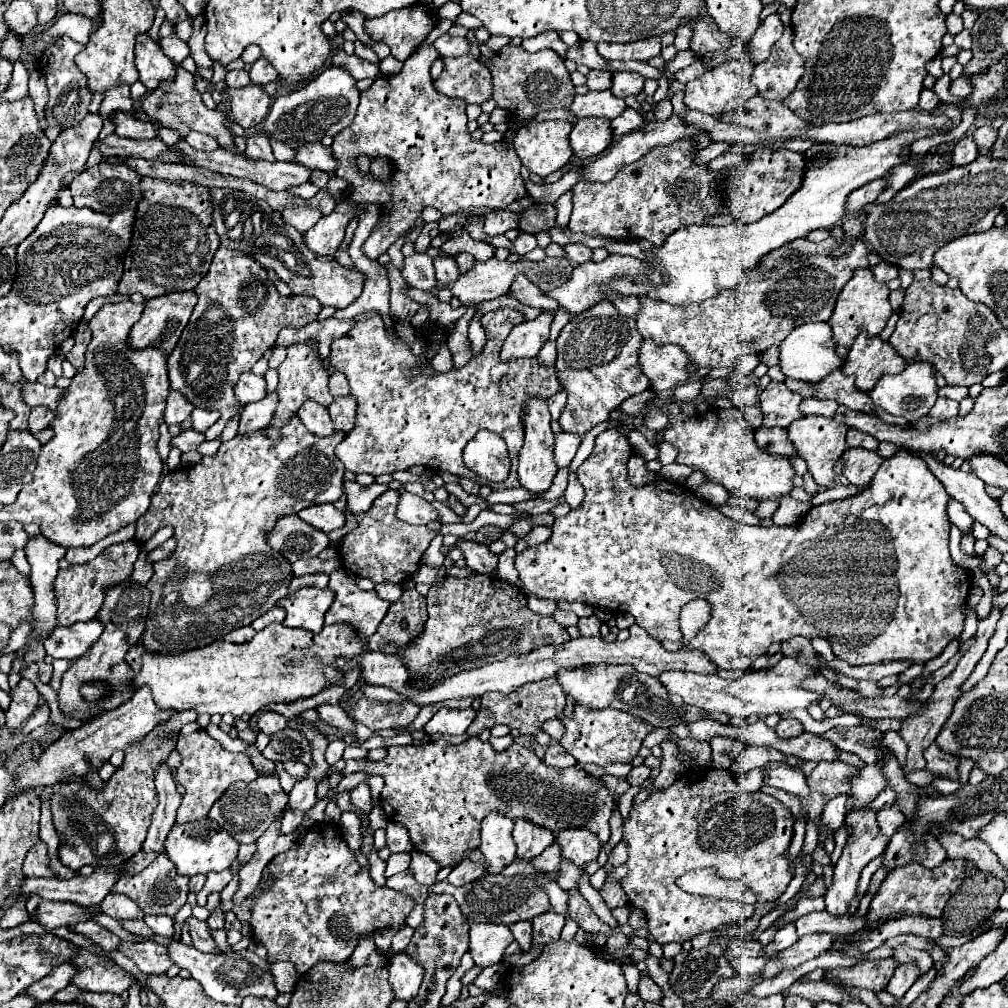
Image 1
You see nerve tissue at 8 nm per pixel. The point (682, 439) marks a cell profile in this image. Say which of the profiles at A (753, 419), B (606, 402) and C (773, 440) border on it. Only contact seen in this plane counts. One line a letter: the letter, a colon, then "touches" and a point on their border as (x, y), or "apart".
A: touches (746, 420)
B: apart
C: touches (765, 449)

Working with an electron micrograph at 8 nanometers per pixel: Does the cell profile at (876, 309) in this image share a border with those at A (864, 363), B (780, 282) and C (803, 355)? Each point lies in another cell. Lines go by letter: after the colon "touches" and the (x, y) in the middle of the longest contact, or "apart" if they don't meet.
A: touches (862, 332)
B: touches (842, 288)
C: touches (832, 332)

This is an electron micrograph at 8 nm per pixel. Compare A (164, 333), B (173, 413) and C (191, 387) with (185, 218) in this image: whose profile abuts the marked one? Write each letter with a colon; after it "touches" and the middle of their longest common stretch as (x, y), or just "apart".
A: touches (169, 293)
B: apart
C: touches (208, 268)

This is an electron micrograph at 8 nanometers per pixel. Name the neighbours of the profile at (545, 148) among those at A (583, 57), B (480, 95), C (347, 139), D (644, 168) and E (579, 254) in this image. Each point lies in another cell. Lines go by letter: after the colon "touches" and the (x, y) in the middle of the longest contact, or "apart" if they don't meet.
A: apart
B: apart
C: touches (515, 151)
D: apart
E: apart

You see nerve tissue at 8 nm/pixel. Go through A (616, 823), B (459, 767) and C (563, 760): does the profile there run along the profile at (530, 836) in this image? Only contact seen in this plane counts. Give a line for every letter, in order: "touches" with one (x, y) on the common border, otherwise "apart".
A: apart
B: touches (535, 824)
C: apart

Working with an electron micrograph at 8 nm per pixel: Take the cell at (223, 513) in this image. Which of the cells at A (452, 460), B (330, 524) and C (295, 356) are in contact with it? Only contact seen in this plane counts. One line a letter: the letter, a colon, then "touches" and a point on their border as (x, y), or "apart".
A: touches (336, 454)
B: touches (314, 505)
C: touches (281, 430)

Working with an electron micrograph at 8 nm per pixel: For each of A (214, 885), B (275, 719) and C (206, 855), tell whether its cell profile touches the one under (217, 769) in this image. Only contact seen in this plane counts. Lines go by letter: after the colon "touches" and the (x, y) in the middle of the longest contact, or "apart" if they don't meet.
A: apart
B: apart
C: touches (191, 821)

